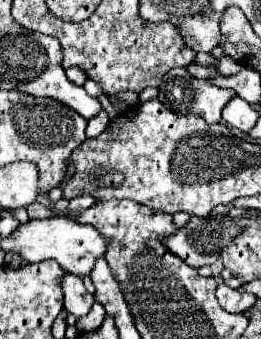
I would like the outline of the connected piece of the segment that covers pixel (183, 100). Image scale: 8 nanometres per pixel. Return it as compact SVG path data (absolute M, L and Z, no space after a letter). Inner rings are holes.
M174 68L164 74L158 100L176 114L194 114L202 116L208 124L216 124L232 96L232 90L212 86L208 80L196 80L186 68Z

